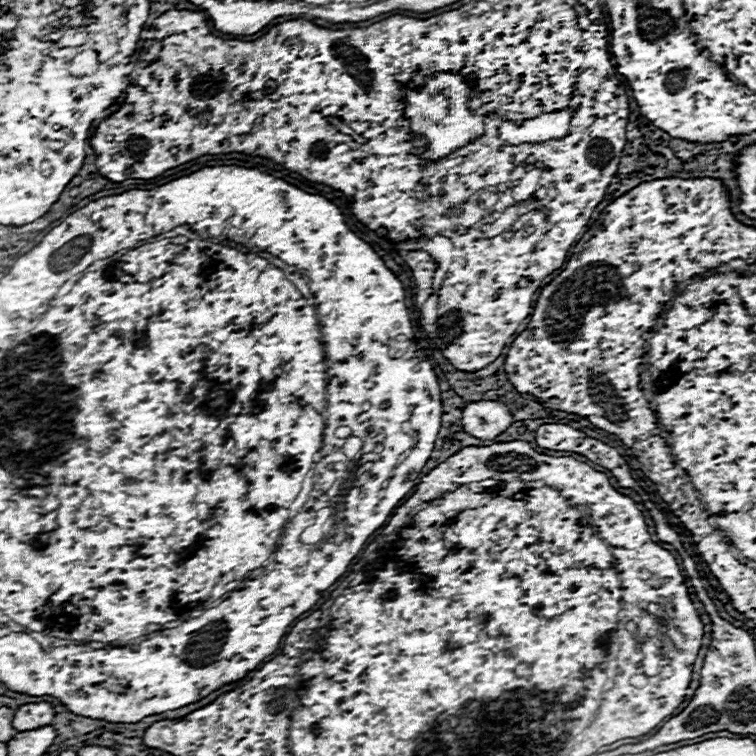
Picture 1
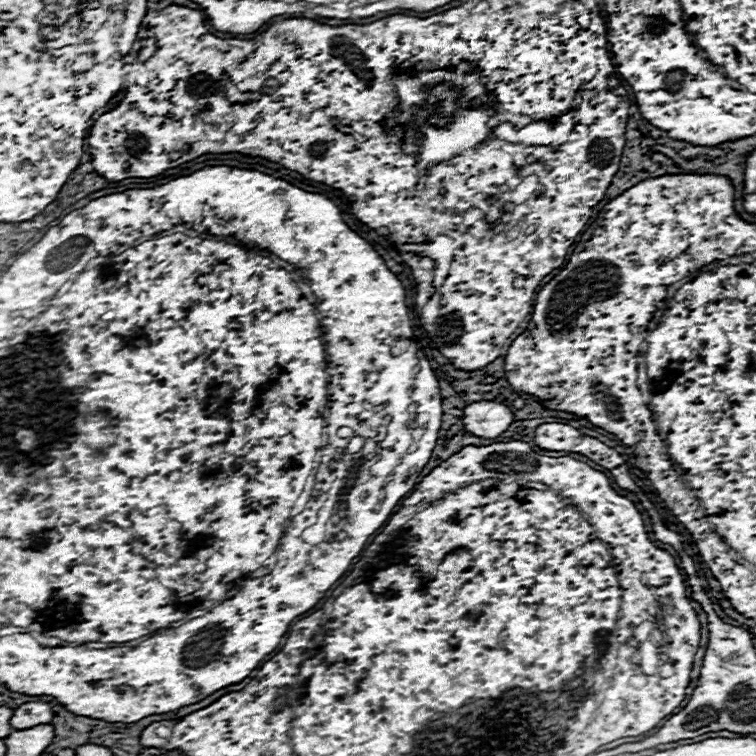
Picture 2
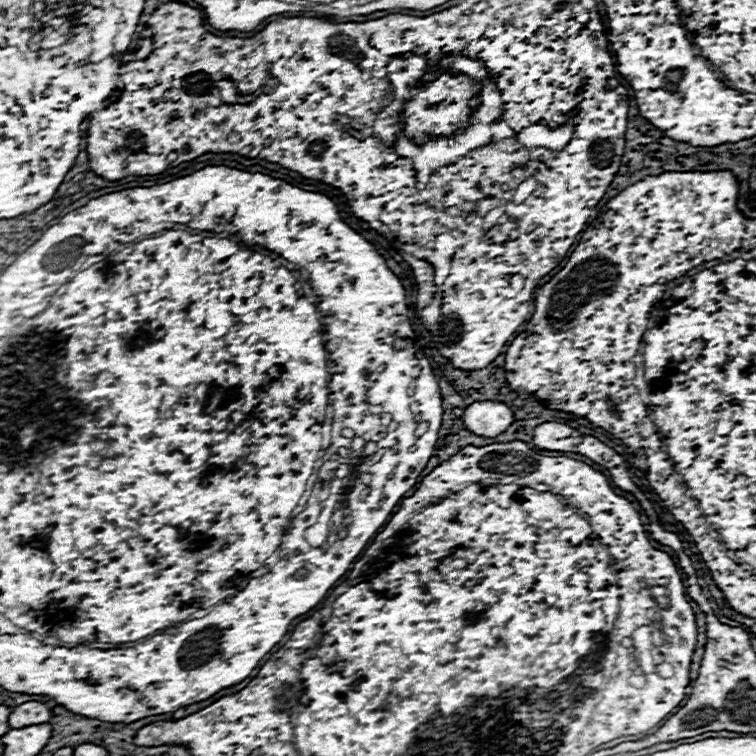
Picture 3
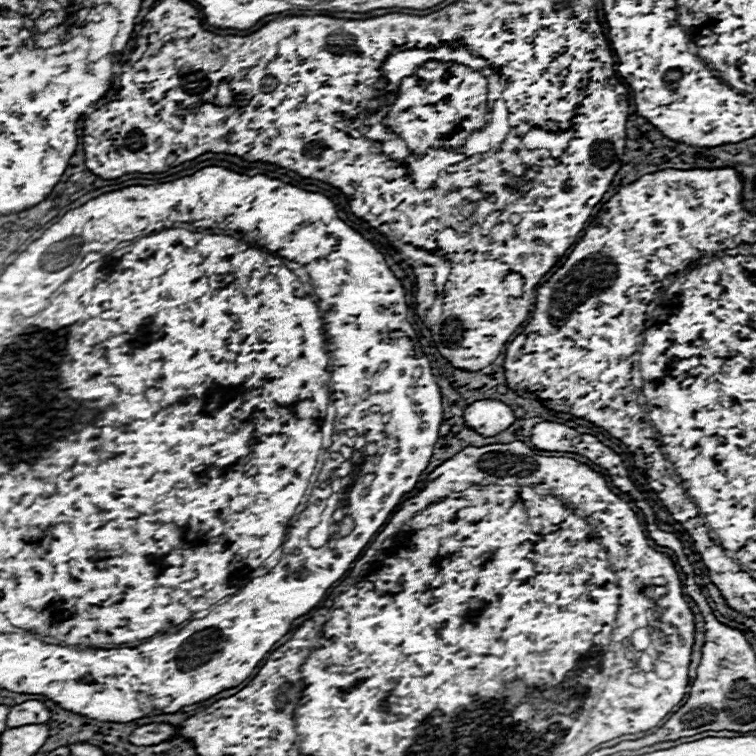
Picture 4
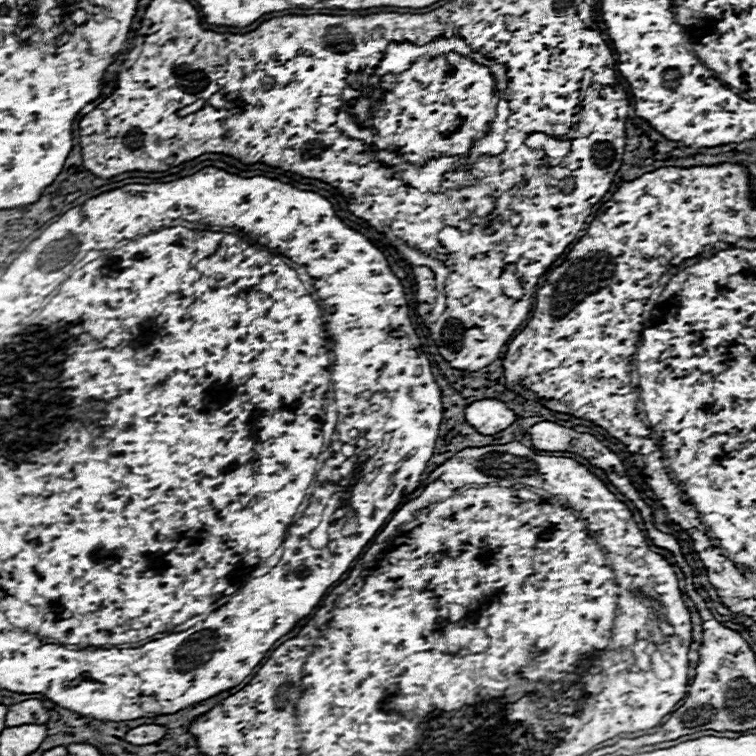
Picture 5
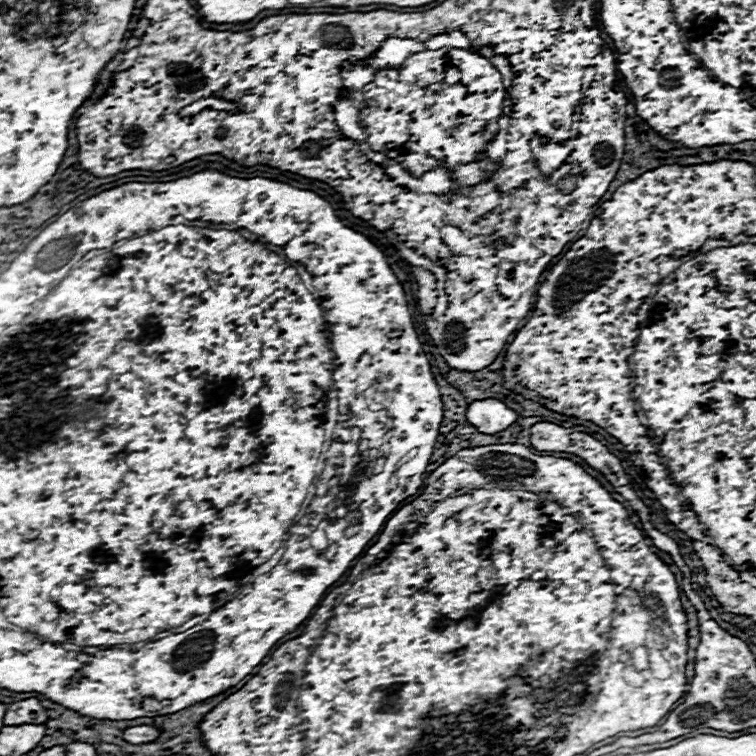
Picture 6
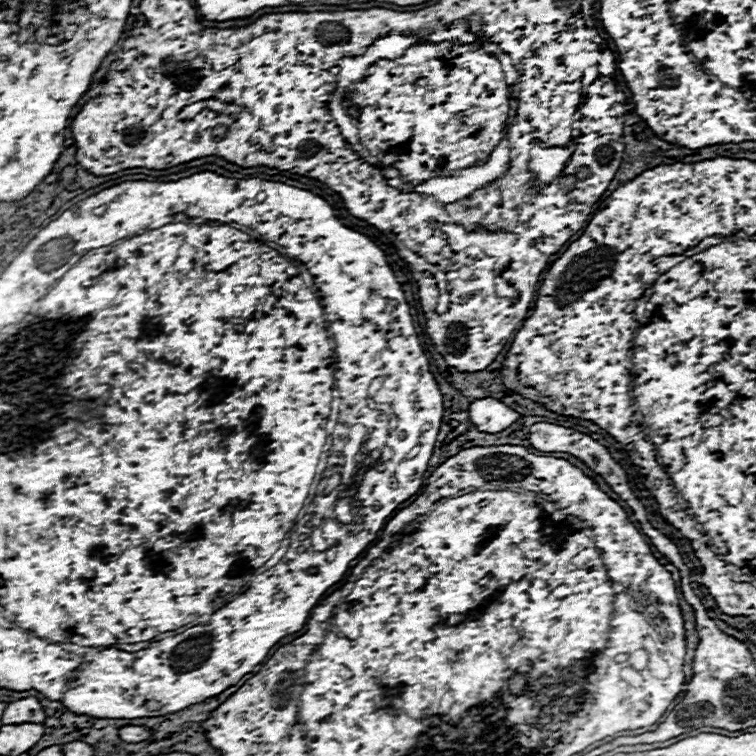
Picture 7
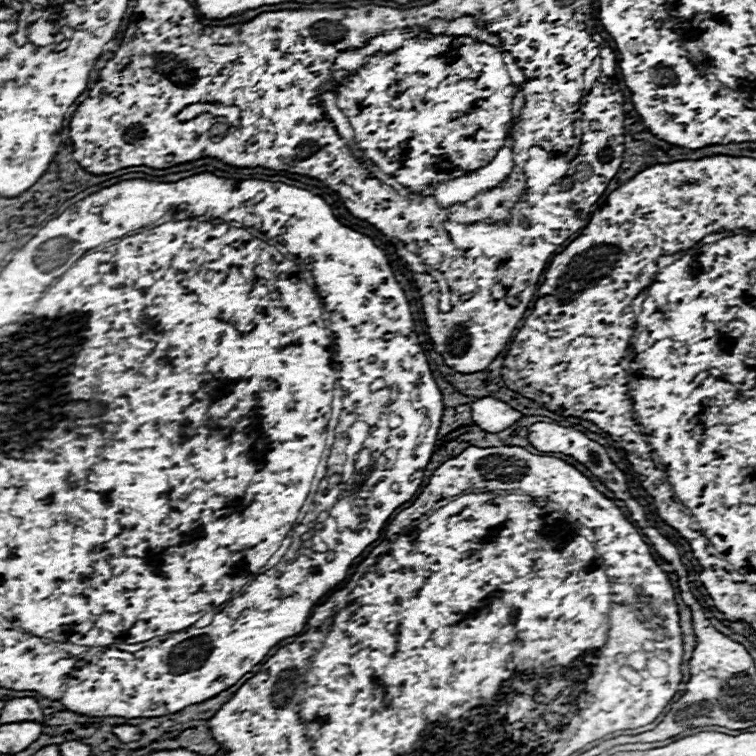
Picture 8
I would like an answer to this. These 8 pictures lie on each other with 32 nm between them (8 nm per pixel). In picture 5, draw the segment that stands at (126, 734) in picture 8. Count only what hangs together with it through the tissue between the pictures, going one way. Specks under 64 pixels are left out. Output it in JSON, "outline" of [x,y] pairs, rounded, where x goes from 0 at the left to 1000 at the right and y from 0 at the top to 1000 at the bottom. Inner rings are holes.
{"outline":[[[190,958],[183,963],[175,963],[167,971],[167,979],[172,984],[204,984],[209,979],[214,979],[222,971],[220,960],[209,960],[209,958]]]}

